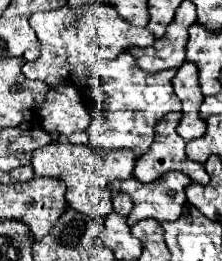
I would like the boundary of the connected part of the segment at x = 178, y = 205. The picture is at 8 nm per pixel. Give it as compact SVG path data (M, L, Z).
M178 171L166 173L162 179L154 183L138 183L138 179L130 177L126 181L110 183L112 193L128 193L134 201L134 209L128 215L128 225L142 219L156 221L174 221L180 217L182 207L186 205L186 187L190 185L190 177Z

